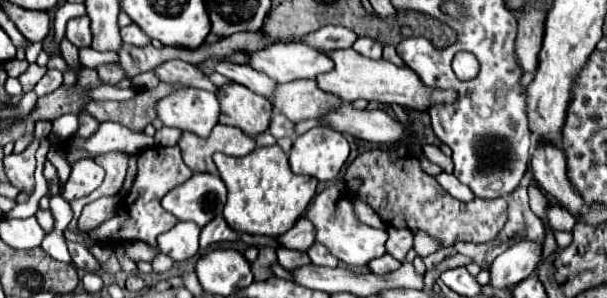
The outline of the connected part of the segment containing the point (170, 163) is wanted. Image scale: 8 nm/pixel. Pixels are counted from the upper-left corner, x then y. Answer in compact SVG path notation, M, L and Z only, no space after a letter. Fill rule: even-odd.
M152 146L146 148L138 154L138 174L132 186L132 192L128 194L126 200L122 200L122 206L118 208L118 214L100 224L100 228L92 230L90 236L94 240L102 240L106 244L118 242L118 240L142 240L150 246L156 246L156 236L170 230L178 220L168 214L162 206L160 200L164 198L164 194L168 194L174 186L186 182L192 176L192 170L182 162L180 156L180 148L178 146Z

